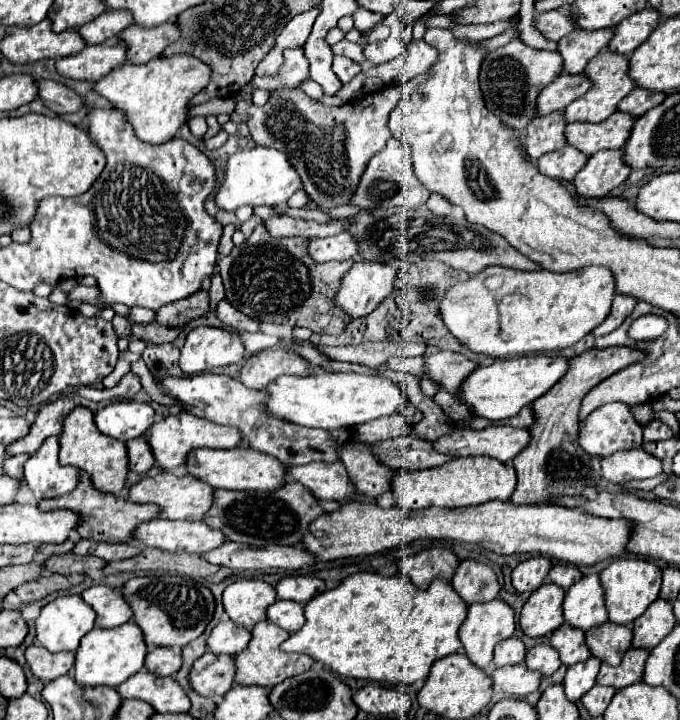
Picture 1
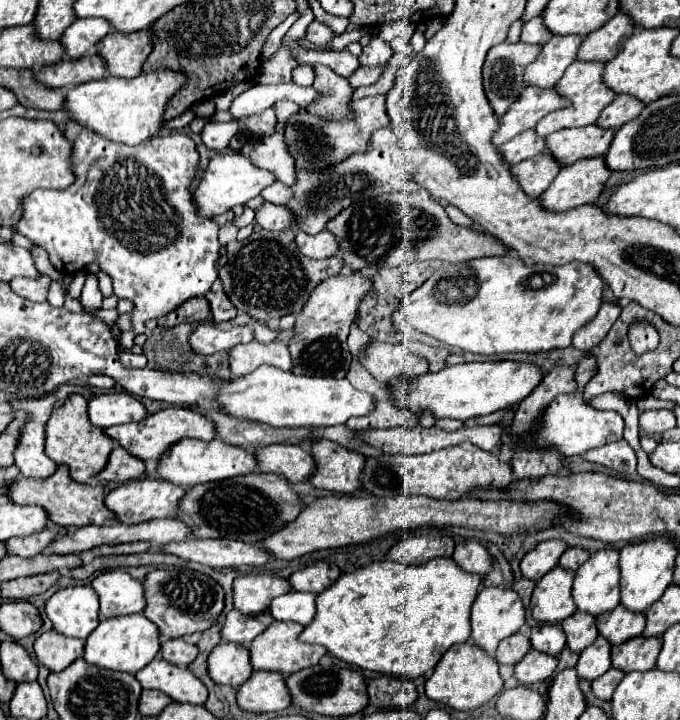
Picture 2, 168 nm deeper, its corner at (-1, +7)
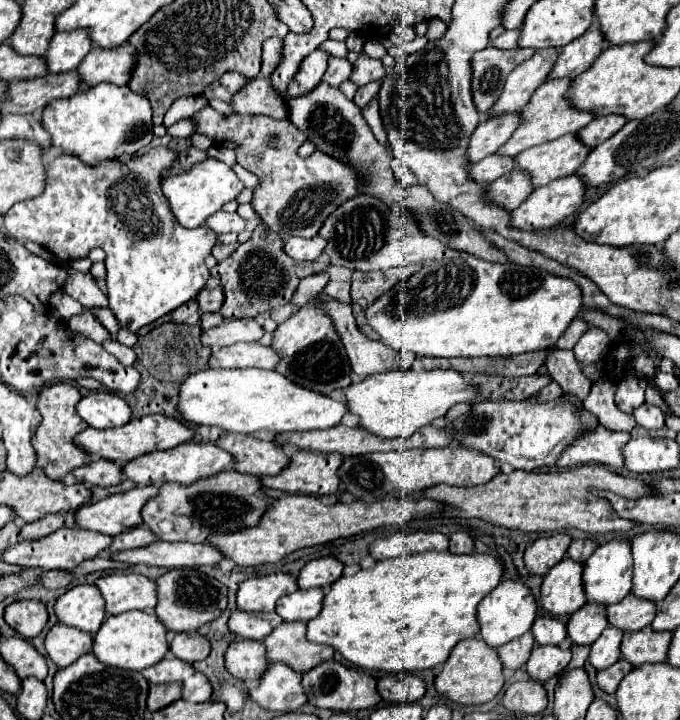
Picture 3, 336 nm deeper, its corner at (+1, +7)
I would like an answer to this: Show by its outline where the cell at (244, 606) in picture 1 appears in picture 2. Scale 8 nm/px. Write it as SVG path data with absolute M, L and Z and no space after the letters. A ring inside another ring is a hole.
M248 574L234 580L234 608L255 616L269 612L272 600L290 592L290 582L270 574Z

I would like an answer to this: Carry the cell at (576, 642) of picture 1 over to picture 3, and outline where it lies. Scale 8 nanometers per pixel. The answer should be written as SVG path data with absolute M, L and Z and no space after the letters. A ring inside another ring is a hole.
M586 604L578 612L574 612L568 620L568 638L574 644L592 644L602 630L608 626L608 620L604 616L606 606L602 604Z

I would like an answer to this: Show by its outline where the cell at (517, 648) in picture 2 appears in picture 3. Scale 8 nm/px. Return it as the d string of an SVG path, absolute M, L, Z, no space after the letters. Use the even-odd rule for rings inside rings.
M526 632L524 636L500 646L498 648L498 658L502 660L502 664L506 668L518 670L526 664L532 648L534 648L534 636L532 636L532 632Z

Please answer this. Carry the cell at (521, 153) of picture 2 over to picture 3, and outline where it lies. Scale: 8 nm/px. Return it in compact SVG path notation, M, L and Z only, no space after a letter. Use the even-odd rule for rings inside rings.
M496 152L496 154L490 154L484 160L476 162L470 168L470 172L472 172L472 178L476 182L488 182L490 184L492 180L496 180L496 178L512 172L514 166L516 166L514 156L502 156L502 154Z

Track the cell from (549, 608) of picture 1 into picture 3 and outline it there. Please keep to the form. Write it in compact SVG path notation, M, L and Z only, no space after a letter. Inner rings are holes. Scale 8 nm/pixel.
M564 558L546 576L540 588L540 604L550 616L570 616L580 610L584 602L582 564Z

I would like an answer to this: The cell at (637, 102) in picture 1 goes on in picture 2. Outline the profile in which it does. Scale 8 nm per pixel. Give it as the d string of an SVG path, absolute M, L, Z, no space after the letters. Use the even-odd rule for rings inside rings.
M616 96L614 102L600 114L600 118L596 120L596 124L600 128L614 128L618 130L622 124L634 120L640 112L642 112L644 104L638 100L634 100L632 96Z

